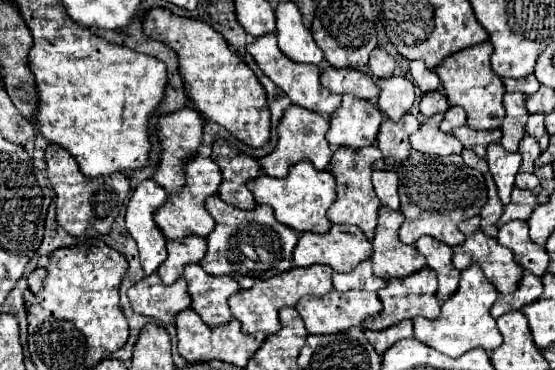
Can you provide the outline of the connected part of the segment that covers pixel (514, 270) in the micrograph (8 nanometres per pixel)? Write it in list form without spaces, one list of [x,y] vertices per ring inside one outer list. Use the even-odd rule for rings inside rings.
[[[472,217],[472,219],[464,221],[464,223],[460,223],[460,231],[466,235],[466,241],[460,243],[458,247],[454,247],[454,257],[452,257],[452,261],[454,261],[456,269],[462,271],[462,269],[466,269],[468,265],[478,263],[480,269],[484,271],[484,275],[492,281],[492,285],[494,285],[500,293],[504,293],[504,295],[514,293],[514,291],[516,291],[516,285],[520,283],[520,277],[522,277],[524,269],[522,269],[520,265],[516,265],[516,261],[514,261],[514,257],[512,257],[512,251],[510,251],[508,247],[502,247],[494,237],[484,235],[484,233],[480,231],[480,225],[478,225],[478,223],[480,223],[480,217]]]

